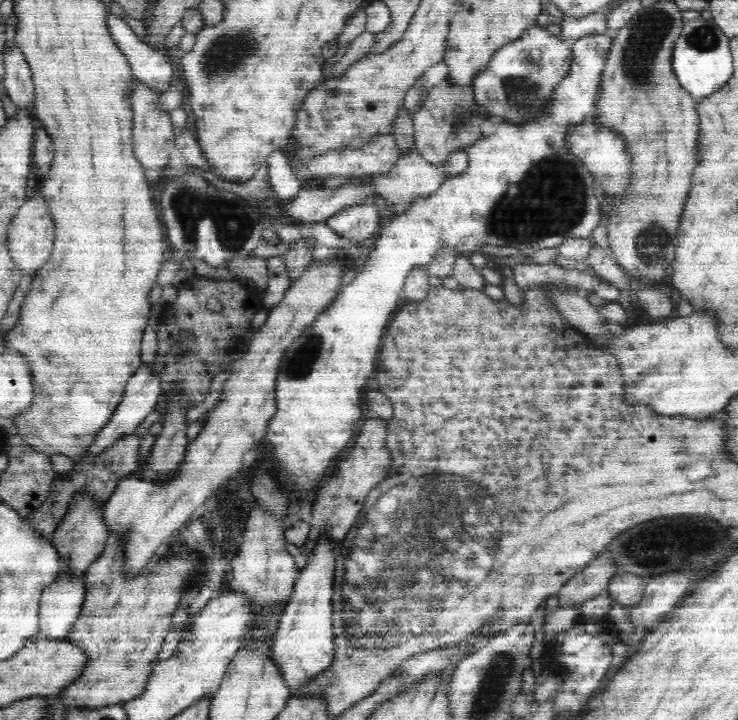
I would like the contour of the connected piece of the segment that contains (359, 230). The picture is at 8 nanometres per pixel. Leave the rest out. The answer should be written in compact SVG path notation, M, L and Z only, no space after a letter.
M374 202L361 203L343 208L326 220L326 224L336 234L350 238L358 245L380 230L380 212Z

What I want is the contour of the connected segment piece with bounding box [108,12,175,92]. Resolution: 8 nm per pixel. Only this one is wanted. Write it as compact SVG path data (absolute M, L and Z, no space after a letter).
M110 12L108 31L114 43L126 55L133 76L156 91L164 92L174 79L175 69L162 50L156 51L140 40L140 36L121 18Z

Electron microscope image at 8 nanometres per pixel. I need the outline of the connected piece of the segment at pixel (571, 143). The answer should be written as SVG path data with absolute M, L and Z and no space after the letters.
M595 110L591 114L580 124L570 124L570 128L566 128L566 132L563 133L566 135L566 148L570 154L578 157L586 165L586 169L594 177L594 188L595 184L600 184L600 192L610 194L614 198L614 194L620 194L631 179L629 175L632 171L629 170L631 160L626 154L625 140L621 134L598 126L595 122Z

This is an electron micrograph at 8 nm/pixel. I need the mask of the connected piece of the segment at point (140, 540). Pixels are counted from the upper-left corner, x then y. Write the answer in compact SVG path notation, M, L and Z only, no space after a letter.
M312 260L302 276L299 276L288 287L284 298L274 308L269 309L267 321L247 343L248 348L243 357L233 362L232 372L223 385L223 393L218 404L209 412L208 422L198 437L186 448L185 458L174 478L170 478L168 482L162 482L162 484L145 482L133 477L119 482L115 492L104 505L104 521L109 529L109 534L116 538L127 537L125 540L125 576L138 576L138 572L142 572L142 568L150 563L154 556L157 556L157 551L161 548L160 544L168 542L174 532L181 530L197 513L202 511L205 505L207 506L207 503L213 500L219 487L240 471L244 454L249 450L254 450L257 436L267 429L272 416L276 414L276 375L280 368L280 361L285 357L284 353L302 334L304 328L315 322L317 316L336 300L342 290L340 285L342 276L342 270L336 261L317 262L317 260Z

